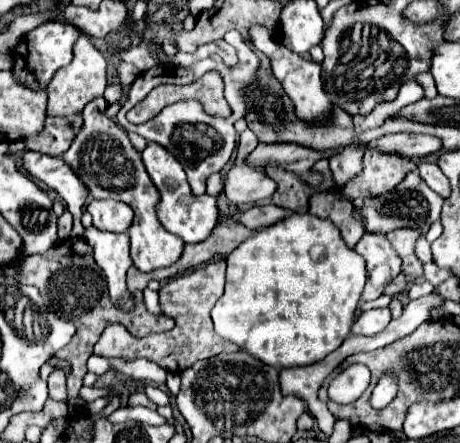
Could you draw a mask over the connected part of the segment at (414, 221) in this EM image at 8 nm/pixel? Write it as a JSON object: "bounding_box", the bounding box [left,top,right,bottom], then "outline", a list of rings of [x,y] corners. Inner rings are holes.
{"bounding_box":[364,171,444,233],"outline":[[[412,171],[392,193],[380,197],[380,199],[364,199],[364,219],[366,227],[372,233],[390,233],[398,227],[418,227],[422,233],[430,229],[430,225],[440,219],[444,199],[438,197],[422,179]]]}

